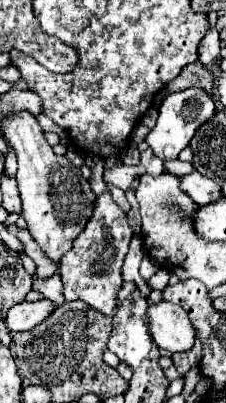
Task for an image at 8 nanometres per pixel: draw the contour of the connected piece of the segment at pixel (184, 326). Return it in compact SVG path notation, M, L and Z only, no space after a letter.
M161 300L159 304L149 306L147 318L149 330L153 332L153 340L159 348L165 348L173 354L189 352L193 348L195 328L183 308Z

